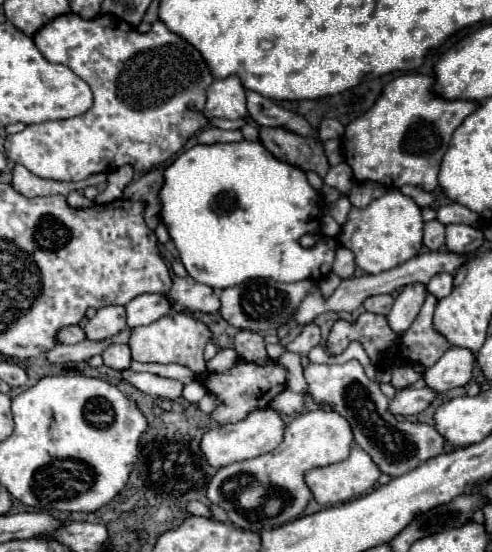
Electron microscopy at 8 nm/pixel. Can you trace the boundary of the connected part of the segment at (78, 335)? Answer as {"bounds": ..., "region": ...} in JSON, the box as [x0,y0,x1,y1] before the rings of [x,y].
{"bounds":[56,325,86,343],"region":[[[70,325],[70,327],[62,327],[58,333],[56,333],[56,343],[80,343],[84,341],[86,335],[82,331],[80,325]]]}

